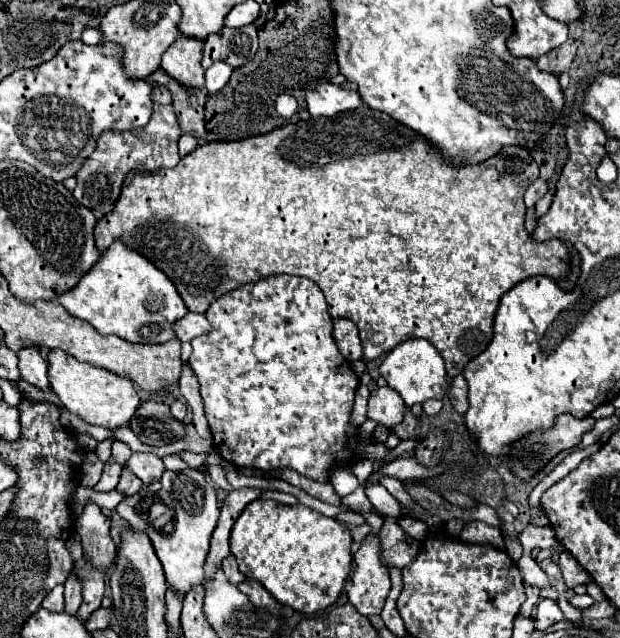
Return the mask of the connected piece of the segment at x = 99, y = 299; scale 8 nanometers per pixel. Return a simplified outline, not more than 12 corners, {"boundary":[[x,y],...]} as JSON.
{"boundary":[[112,243],[58,297],[102,335],[176,339],[188,313],[146,257]]}

